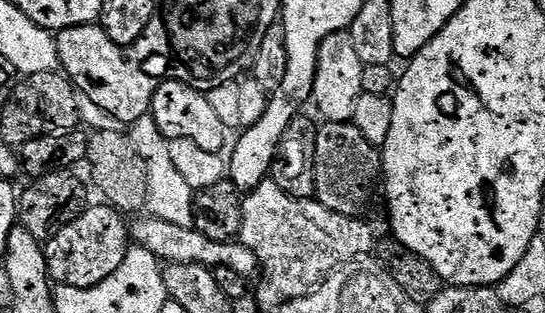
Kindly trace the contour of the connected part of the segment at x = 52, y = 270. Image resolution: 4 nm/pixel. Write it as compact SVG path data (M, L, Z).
M89 206L77 219L60 228L44 243L44 256L53 284L90 289L106 281L106 277L110 277L110 273L114 273L114 269L126 261L130 246L129 220L124 220L127 218L115 207L103 206Z

